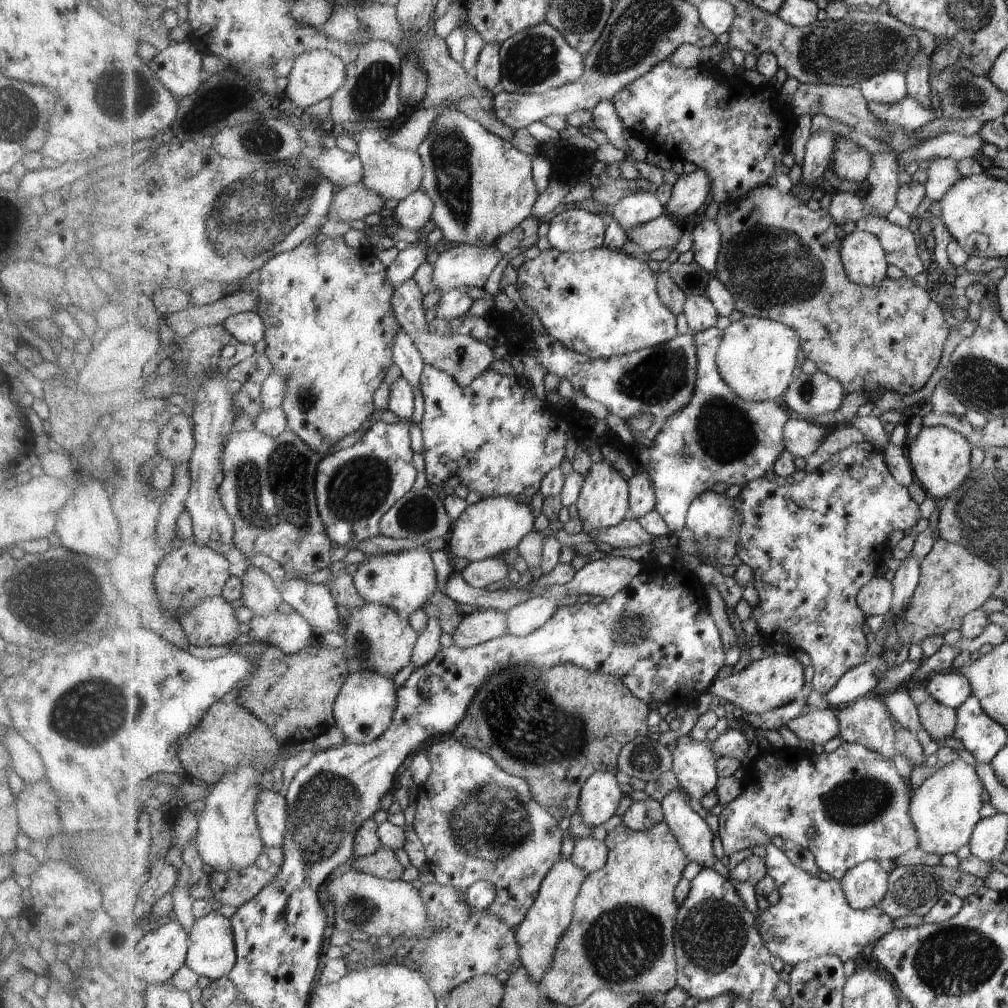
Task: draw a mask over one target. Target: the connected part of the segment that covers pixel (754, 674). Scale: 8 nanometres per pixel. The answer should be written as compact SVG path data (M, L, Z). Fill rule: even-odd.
M774 653L772 656L751 662L748 667L734 675L720 680L715 679L708 692L734 706L739 706L744 712L762 715L801 698L803 686L805 674L801 662L798 662L792 653L785 655Z

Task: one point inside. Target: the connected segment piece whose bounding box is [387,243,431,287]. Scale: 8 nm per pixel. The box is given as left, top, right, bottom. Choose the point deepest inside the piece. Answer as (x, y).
(404, 267)

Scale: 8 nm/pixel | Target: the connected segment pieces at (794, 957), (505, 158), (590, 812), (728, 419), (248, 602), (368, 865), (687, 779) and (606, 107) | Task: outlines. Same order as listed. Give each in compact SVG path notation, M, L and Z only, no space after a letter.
M771 843L766 848L764 859L768 874L776 879L780 894L778 903L769 905L757 917L757 926L762 940L774 957L794 967L803 961L810 961L823 955L840 956L844 962L855 960L859 952L895 930L894 919L883 909L855 909L847 900L840 880L821 880L808 873L787 856L782 849Z
M446 107L442 109L435 123L435 126L432 128L431 134L427 137L427 140L423 144L419 145L419 148L416 150L423 159L425 164L425 176L422 182L422 188L435 203L435 212L433 212L433 220L435 224L441 228L441 232L445 234L445 238L451 242L457 242L459 244L466 245L479 245L479 246L494 246L498 248L499 240L503 238L510 230L513 230L516 226L519 226L526 218L531 217L531 214L534 214L535 202L538 202L540 192L538 191L537 182L534 179L534 159L532 155L522 153L517 150L510 141L503 139L500 136L497 136L495 133L487 130L487 127L481 122L476 121L475 119L468 117L465 113L462 113L458 109L450 109Z
M597 771L583 785L579 797L579 814L586 825L597 828L611 820L626 794L613 771Z
M711 327L706 331L696 333L696 344L698 345L698 383L696 384L696 389L692 398L692 401L685 407L683 410L679 411L677 414L670 416L669 419L664 420L661 423L661 429L657 436L653 439L654 445L649 446L646 441L642 444L638 443L636 440L628 447L625 446L625 451L628 454L628 459L631 464L631 467L634 470L634 474L646 472L651 477L651 480L654 482L655 492L657 496L656 509L659 511L659 514L663 517L663 520L667 523L667 526L673 533L678 534L680 530L686 527L686 518L690 510L691 504L694 503L694 500L701 496L704 492L713 490L713 486L719 482L723 482L727 486L731 484L736 484L739 487L747 486L750 482L756 481L761 477L772 475L773 467L776 465L777 459L783 454L783 451L786 450L786 441L784 440L784 428L786 427L787 421L791 416L789 415L789 410L783 406L779 406L775 400L772 401L763 401L759 403L757 401L746 401L743 400L743 397L740 397L728 384L727 381L722 377L722 374L718 369L718 348L722 343L722 338L724 335L724 330L719 330L719 328Z
M255 565L249 567L242 582L243 606L253 612L254 616L269 616L283 604L284 598L273 577Z
M382 847L374 855L364 857L355 856L352 866L368 875L389 879L390 881L401 879L406 869L397 860L395 851L387 847Z
M688 736L677 740L673 771L690 798L701 800L713 793L719 780L718 757L709 741L695 742Z
M603 99L591 112L592 121L596 128L606 134L609 142L614 147L625 152L627 150L627 140L623 138L623 132L625 132L626 128L613 101Z

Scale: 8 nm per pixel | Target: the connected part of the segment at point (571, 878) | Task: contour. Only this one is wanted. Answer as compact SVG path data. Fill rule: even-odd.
M571 858L563 859L555 864L549 874L546 874L534 906L516 930L522 966L529 971L531 980L539 984L551 968L559 941L571 926L575 901L582 890L582 884L586 882L586 876L586 872Z

